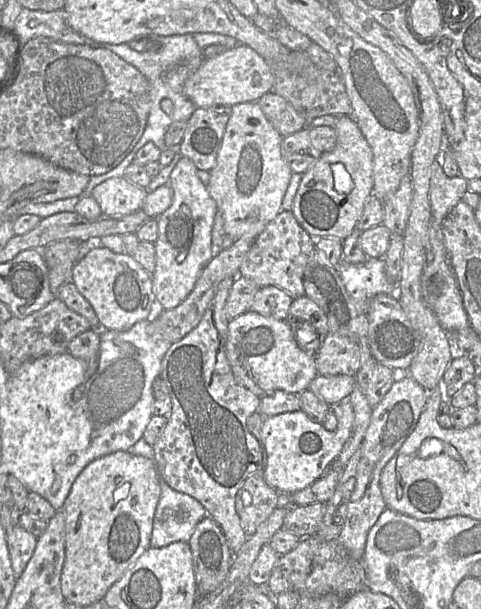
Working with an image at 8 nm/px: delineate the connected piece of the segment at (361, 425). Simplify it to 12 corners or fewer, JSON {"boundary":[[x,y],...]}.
{"boundary":[[358,386],[349,398],[352,430],[328,470],[344,469],[360,448],[373,408]]}

